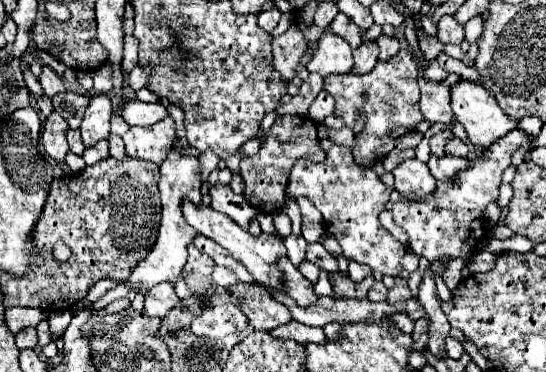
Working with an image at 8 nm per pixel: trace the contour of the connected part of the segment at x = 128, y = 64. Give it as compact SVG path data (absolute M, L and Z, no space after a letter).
M134 35L124 37L124 55L122 55L122 69L130 73L138 65L138 39Z

